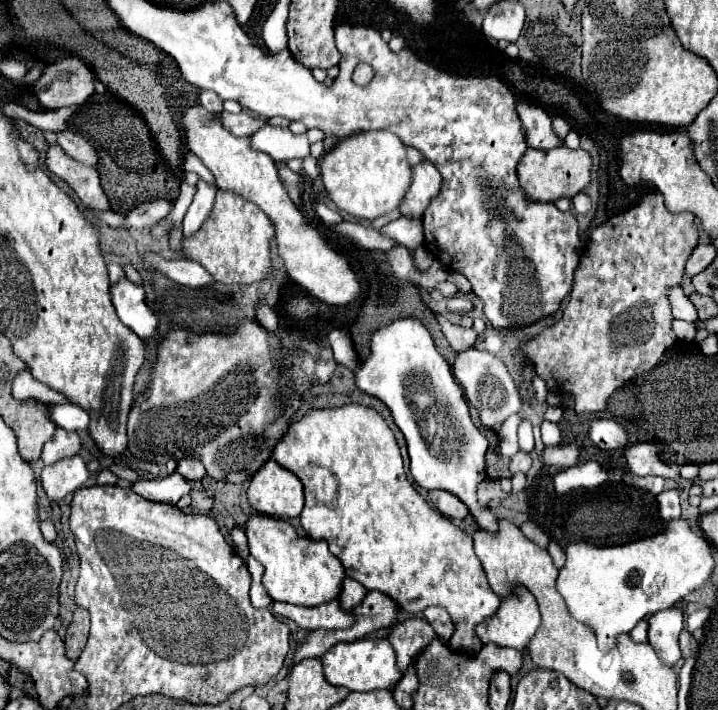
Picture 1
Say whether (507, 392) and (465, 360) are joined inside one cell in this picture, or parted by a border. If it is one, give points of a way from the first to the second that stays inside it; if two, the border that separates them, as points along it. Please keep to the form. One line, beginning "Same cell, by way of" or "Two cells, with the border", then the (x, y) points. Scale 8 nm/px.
Same cell, by way of (510, 390), (495, 366)

